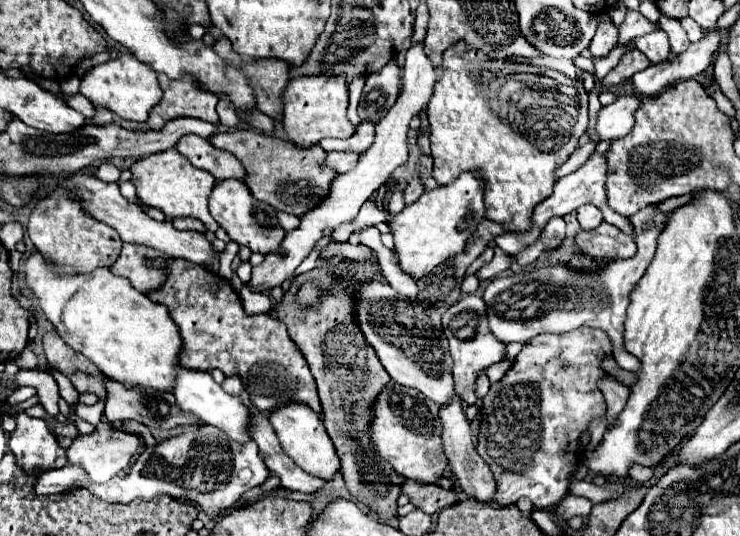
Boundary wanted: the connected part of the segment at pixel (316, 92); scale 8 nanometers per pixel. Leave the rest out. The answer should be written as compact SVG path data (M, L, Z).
M345 74L339 76L297 76L289 80L285 90L285 112L283 112L283 128L289 140L300 148L308 148L318 144L326 136L353 136L355 126L347 118L349 106L349 88L345 82Z

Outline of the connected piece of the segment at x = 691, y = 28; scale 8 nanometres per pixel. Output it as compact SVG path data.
M683 18L681 20L681 26L685 28L685 32L687 32L688 39L691 43L698 42L703 36L703 28L693 20L693 18Z

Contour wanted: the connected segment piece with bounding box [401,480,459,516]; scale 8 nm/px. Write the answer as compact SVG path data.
M405 480L401 486L401 492L409 496L411 504L427 514L435 514L441 508L447 508L449 504L457 502L459 496L455 490L445 490L437 484L419 484L413 480Z

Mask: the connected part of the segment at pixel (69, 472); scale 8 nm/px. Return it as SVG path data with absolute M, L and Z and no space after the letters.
M67 464L61 470L49 470L41 474L33 484L33 492L35 494L59 494L67 490L73 482L85 482L85 472L81 472L79 466Z

